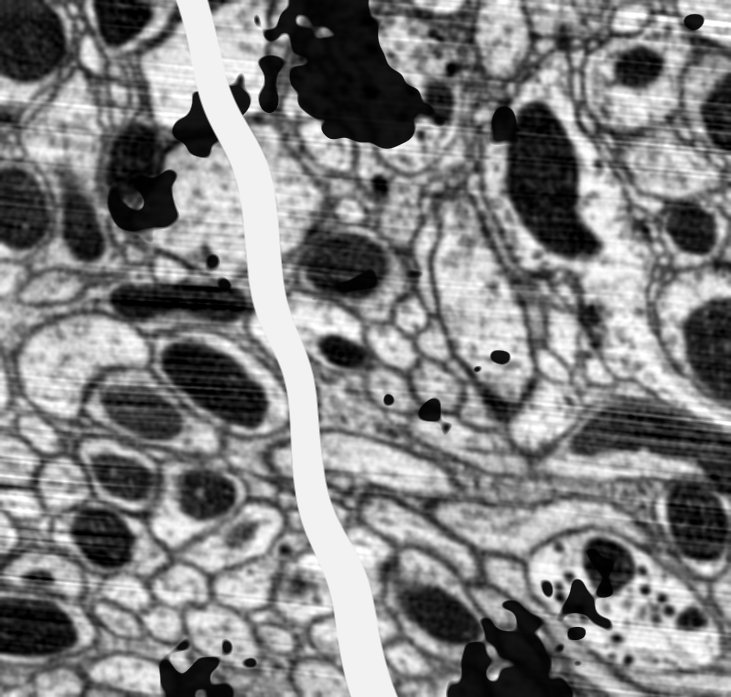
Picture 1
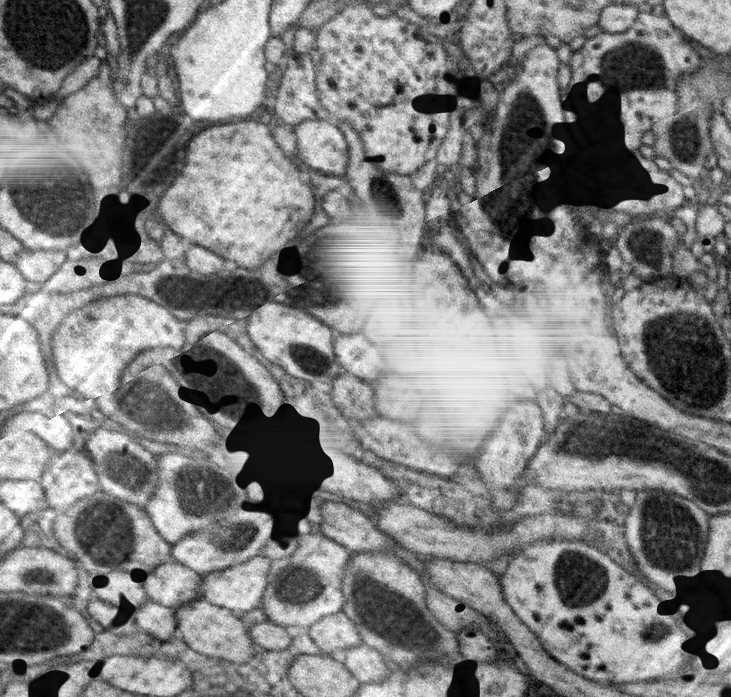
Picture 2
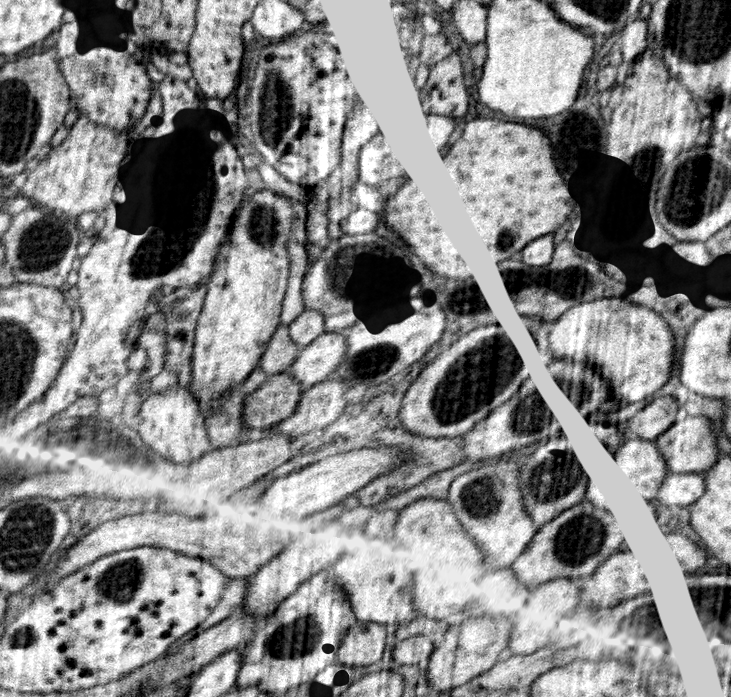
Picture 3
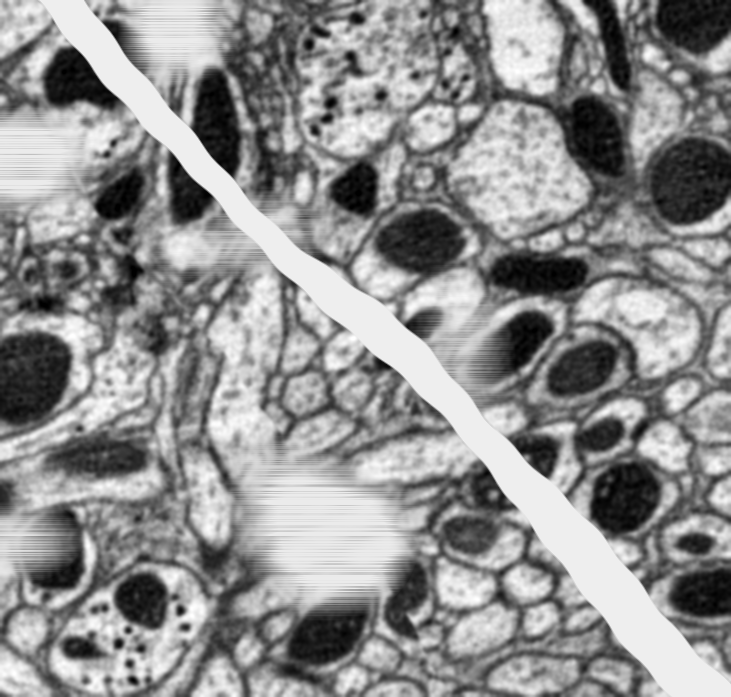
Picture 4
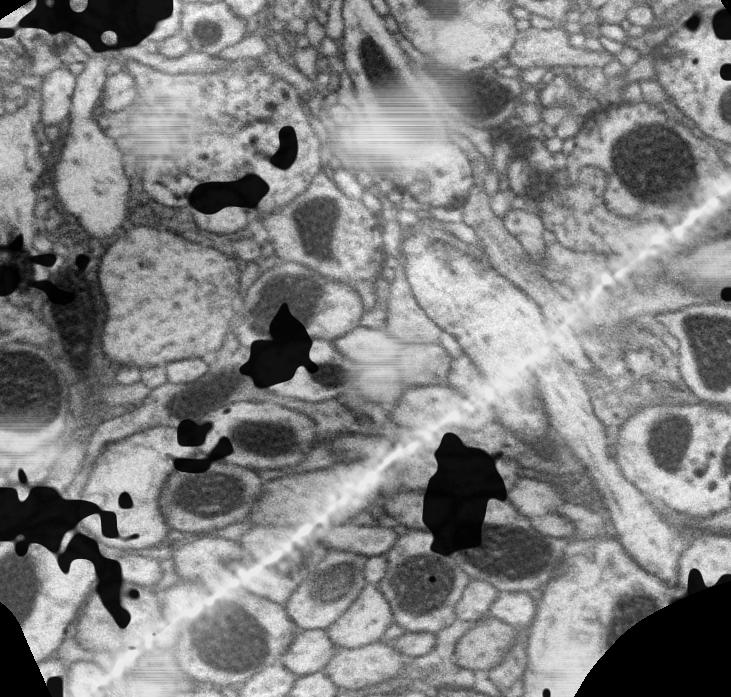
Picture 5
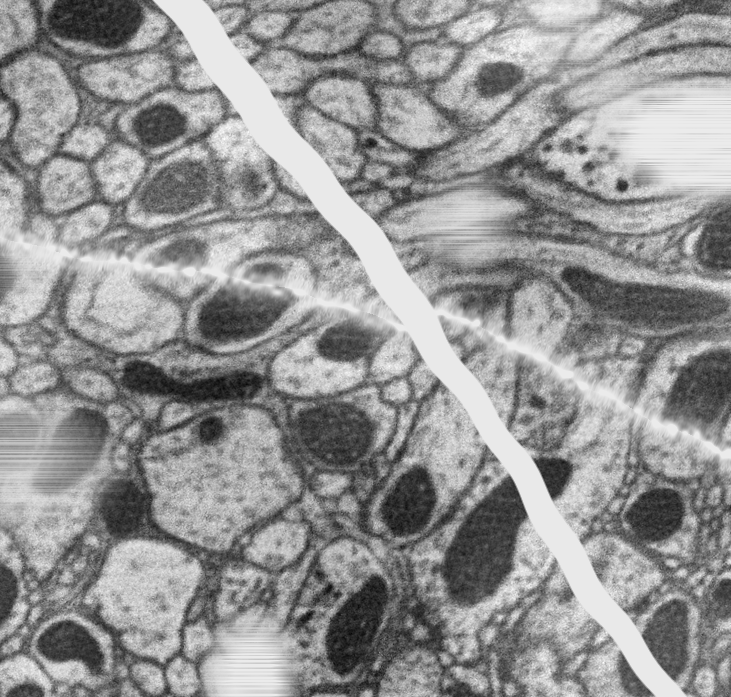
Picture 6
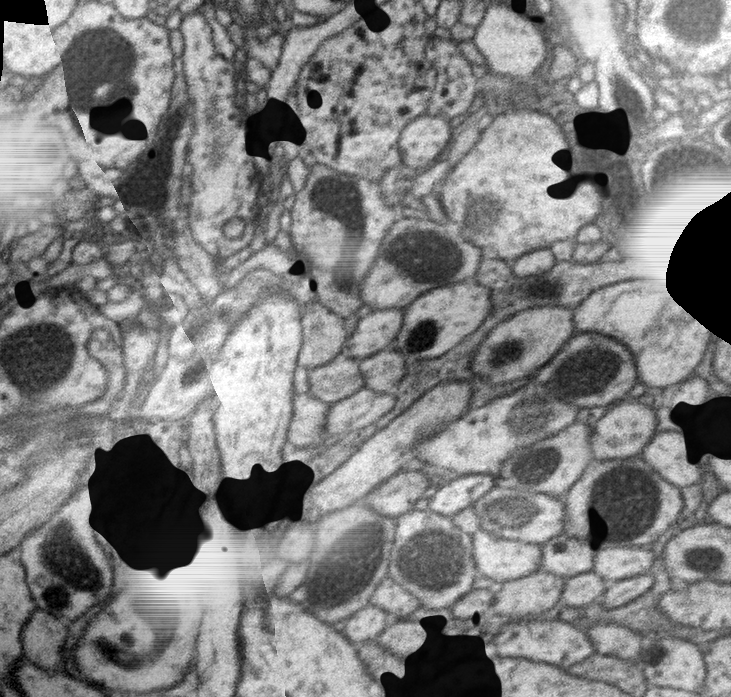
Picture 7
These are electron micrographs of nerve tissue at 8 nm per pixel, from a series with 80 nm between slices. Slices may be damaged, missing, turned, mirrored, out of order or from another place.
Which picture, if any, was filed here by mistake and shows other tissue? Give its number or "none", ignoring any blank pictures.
none

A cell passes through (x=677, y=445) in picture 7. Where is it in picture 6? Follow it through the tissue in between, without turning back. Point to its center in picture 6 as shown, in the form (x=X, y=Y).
(x=116, y=171)

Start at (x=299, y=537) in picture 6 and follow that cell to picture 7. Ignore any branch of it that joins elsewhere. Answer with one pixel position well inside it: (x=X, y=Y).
(x=421, y=141)

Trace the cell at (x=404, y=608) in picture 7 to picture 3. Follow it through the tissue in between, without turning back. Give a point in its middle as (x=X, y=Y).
(x=365, y=644)

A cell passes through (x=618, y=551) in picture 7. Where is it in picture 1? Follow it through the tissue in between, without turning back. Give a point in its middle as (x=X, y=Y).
(x=127, y=591)

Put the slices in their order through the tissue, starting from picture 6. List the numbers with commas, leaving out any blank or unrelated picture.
6, 3, 1, 2, 4, 5, 7

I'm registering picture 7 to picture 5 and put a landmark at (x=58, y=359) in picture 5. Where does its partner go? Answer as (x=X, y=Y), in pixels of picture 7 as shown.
(x=636, y=180)

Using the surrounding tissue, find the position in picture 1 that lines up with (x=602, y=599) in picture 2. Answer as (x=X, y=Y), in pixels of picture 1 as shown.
(x=628, y=590)

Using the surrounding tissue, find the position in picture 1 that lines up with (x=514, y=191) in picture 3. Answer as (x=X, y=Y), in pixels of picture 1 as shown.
(x=201, y=206)

